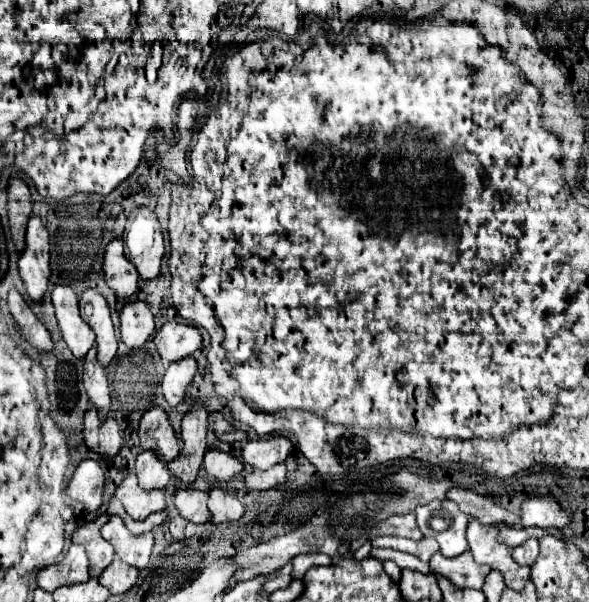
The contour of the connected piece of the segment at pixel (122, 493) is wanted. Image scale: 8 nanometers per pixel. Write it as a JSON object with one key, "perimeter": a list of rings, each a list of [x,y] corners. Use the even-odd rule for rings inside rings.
{"perimeter":[[[127,475],[123,483],[117,487],[115,497],[123,503],[125,511],[133,519],[145,519],[151,513],[165,509],[165,495],[163,491],[145,491],[139,487],[135,475]]]}

